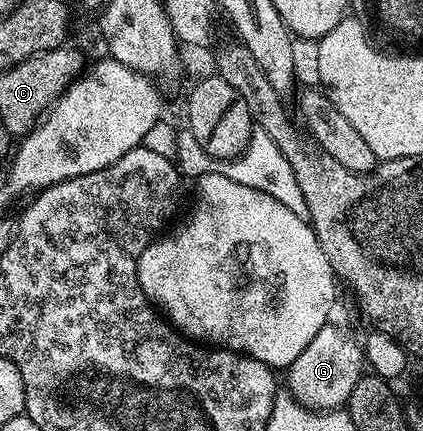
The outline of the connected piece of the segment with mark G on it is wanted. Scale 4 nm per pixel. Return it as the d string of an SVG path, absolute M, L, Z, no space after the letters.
M333 325L319 328L311 344L307 344L307 348L303 348L303 352L299 352L299 356L295 356L295 360L287 367L287 393L308 410L342 409L367 366L362 339L356 338L345 326Z

